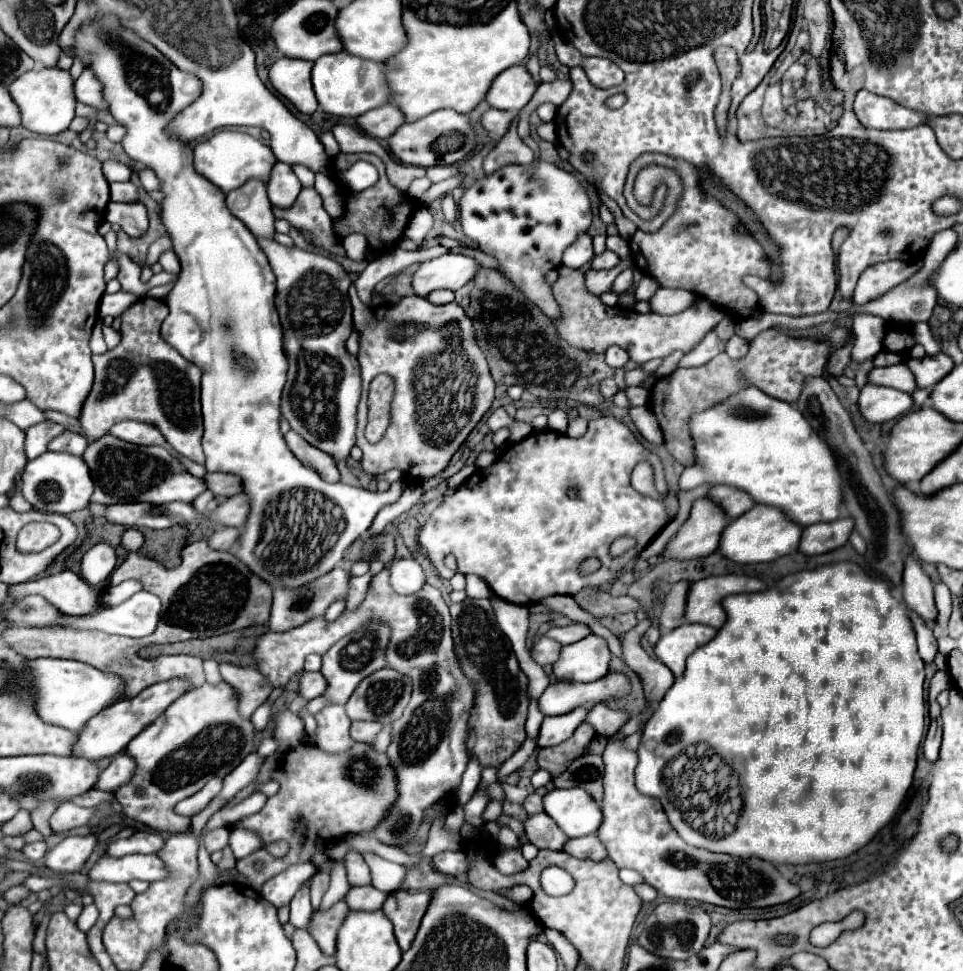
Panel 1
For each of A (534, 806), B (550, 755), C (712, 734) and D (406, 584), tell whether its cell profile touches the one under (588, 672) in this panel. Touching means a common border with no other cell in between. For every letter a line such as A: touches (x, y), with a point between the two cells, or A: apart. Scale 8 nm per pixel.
A: apart
B: apart
C: apart
D: apart

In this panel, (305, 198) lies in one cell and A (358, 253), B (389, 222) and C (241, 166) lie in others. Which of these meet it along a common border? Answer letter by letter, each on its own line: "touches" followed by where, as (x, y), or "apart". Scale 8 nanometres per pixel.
A: touches (344, 248)
B: touches (335, 232)
C: apart

